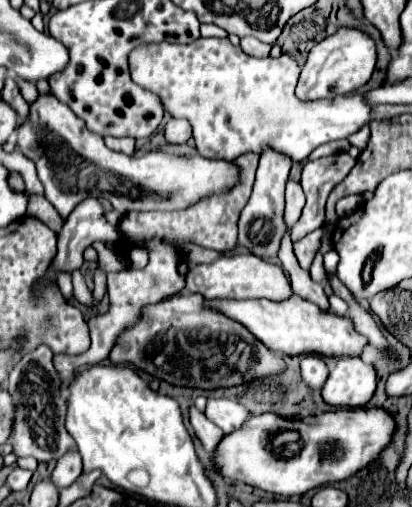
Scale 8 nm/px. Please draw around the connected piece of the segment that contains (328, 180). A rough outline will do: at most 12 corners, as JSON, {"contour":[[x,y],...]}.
{"contour":[[342,154],[306,162],[306,206],[292,228],[300,240],[324,224],[328,194],[350,174]]}

